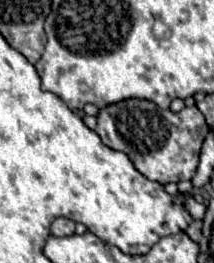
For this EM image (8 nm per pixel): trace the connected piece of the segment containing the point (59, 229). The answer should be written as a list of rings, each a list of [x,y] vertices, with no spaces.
[[[56,218],[52,222],[52,236],[72,236],[74,234],[74,222],[68,218]]]

